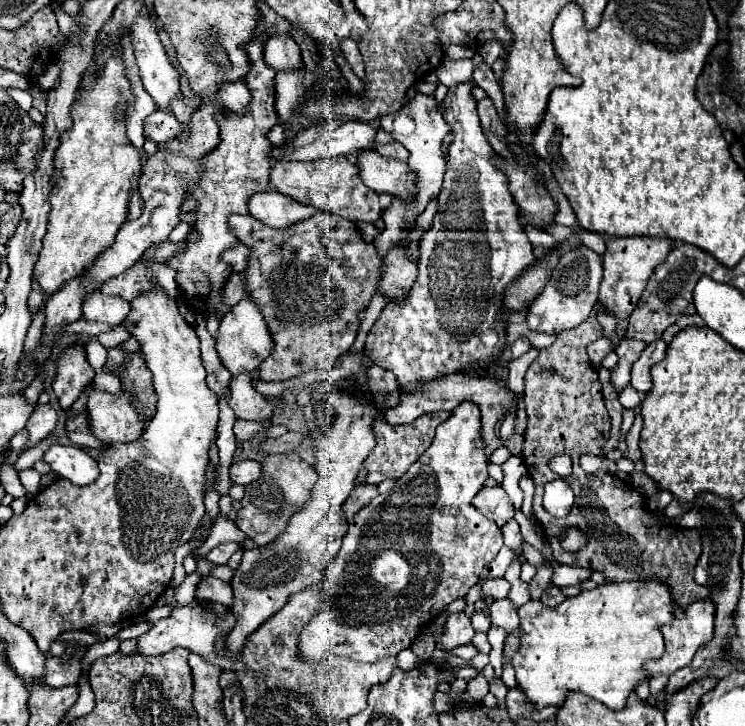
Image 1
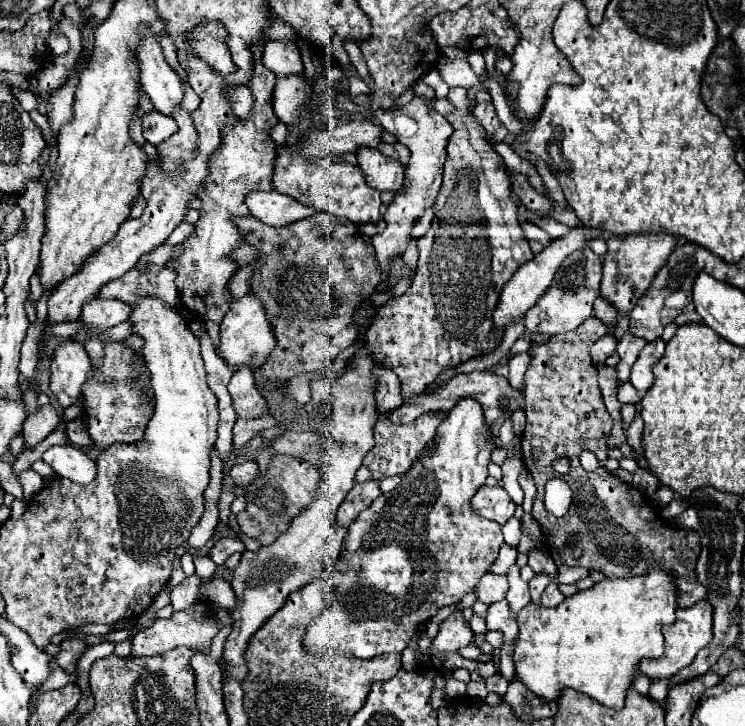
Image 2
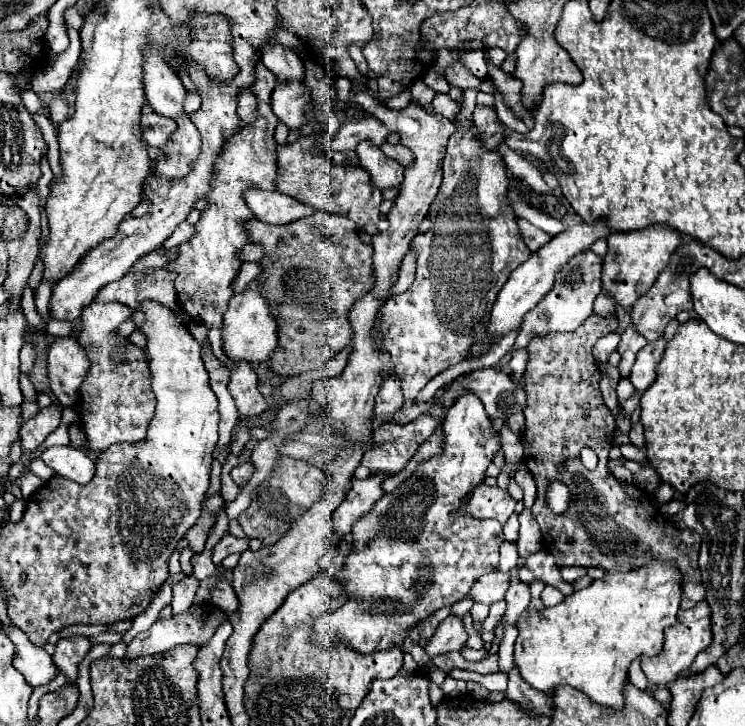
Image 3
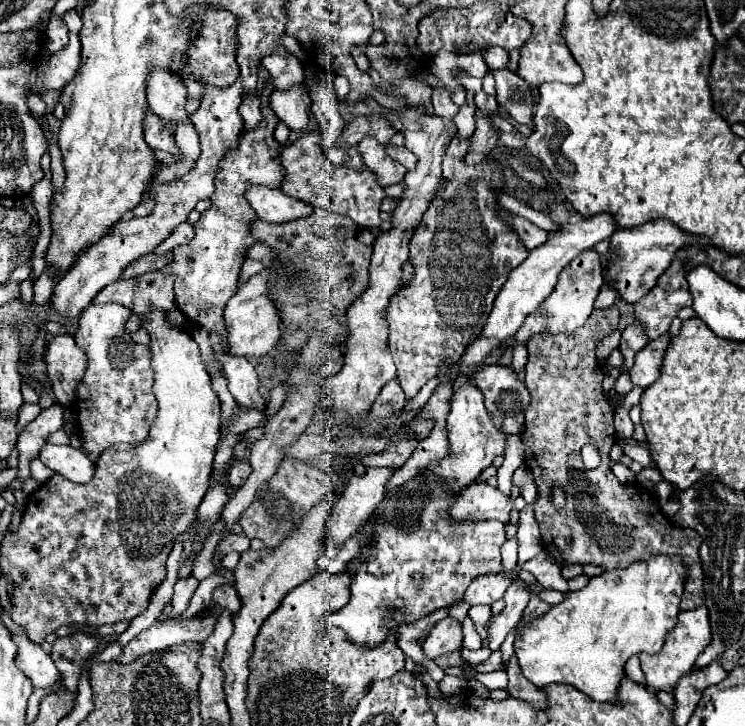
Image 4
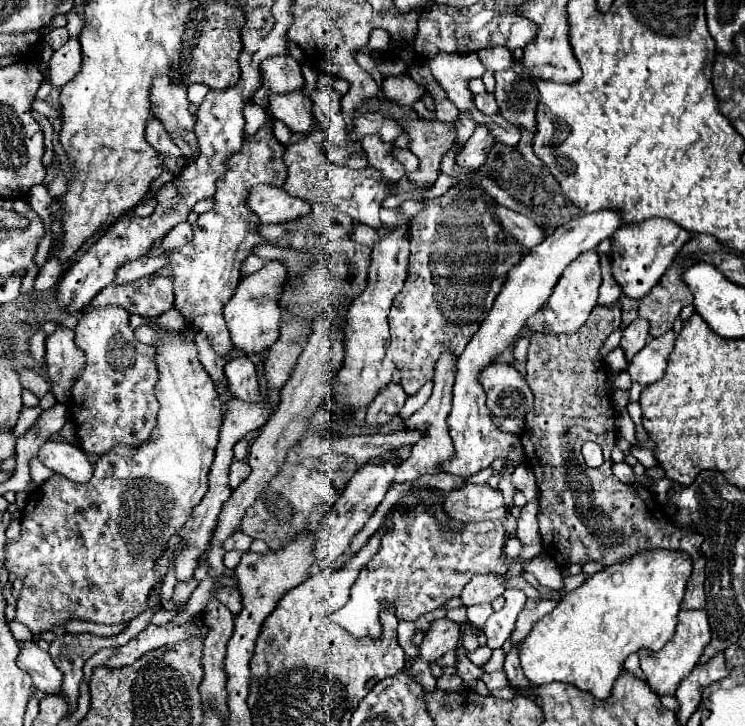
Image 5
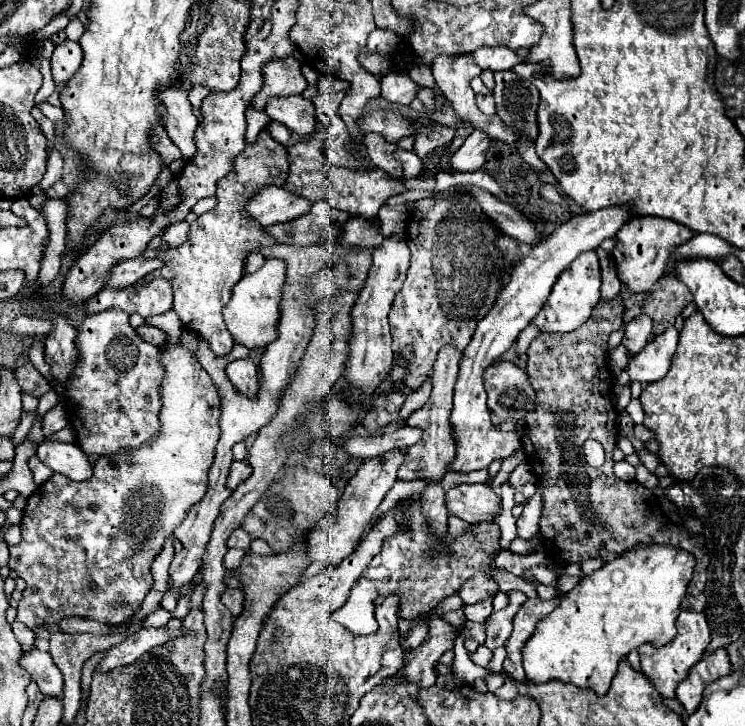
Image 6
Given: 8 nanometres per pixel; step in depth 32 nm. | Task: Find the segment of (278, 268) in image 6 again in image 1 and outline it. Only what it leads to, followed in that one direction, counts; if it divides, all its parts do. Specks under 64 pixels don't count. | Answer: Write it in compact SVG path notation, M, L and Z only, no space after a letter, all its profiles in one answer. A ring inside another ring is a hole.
M250 298L240 300L220 322L220 328L216 332L216 348L218 348L218 358L222 360L224 368L230 370L232 376L238 374L252 374L258 370L258 366L270 356L272 352L272 338L268 332L266 322L262 320L262 314L258 310L258 306L254 306L254 302L250 302Z

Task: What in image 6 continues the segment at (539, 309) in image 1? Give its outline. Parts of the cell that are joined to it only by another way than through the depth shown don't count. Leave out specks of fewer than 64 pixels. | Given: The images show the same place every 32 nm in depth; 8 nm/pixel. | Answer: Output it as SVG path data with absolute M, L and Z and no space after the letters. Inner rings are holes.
M596 252L580 254L564 272L562 278L554 284L554 290L550 292L550 298L546 300L546 306L534 316L532 324L540 332L572 332L578 326L582 326L588 318L592 308L598 304L600 298L600 266Z

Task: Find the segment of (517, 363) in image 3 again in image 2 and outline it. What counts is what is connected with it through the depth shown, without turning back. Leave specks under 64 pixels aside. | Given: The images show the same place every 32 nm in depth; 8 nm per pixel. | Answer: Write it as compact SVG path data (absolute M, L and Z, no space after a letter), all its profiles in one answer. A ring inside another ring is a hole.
M518 354L518 356L510 358L510 362L508 362L508 366L510 366L508 382L514 390L522 390L522 386L524 386L522 378L524 378L524 372L526 372L528 364L530 364L530 354Z

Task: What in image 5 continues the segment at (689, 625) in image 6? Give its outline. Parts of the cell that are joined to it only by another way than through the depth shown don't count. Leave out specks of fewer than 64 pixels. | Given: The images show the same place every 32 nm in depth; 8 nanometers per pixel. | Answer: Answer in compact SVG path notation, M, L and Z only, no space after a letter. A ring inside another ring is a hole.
M680 610L678 614L678 626L672 636L672 640L666 642L666 646L654 654L648 654L648 650L640 650L640 664L642 672L646 676L648 686L658 694L670 694L674 696L674 690L678 688L678 682L692 672L698 658L702 656L704 648L710 644L710 624L706 618L706 610Z

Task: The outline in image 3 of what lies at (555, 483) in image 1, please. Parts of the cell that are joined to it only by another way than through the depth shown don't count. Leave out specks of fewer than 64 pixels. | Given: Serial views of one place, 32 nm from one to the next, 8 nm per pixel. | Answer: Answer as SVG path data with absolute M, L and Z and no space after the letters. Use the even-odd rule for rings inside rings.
M552 480L546 488L546 504L554 514L564 514L568 508L570 492L568 487L561 481Z

